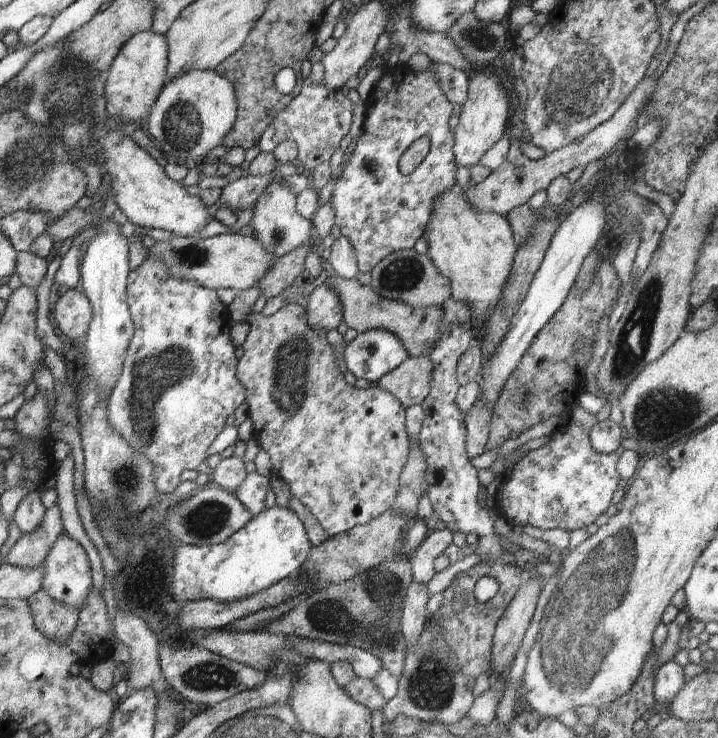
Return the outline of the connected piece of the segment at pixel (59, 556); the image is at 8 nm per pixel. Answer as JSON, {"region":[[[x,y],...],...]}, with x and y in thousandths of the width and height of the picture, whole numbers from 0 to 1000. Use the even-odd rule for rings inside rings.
{"region":[[[95,724],[81,728],[72,745],[67,748],[61,760],[61,786],[58,797],[67,802],[78,816],[95,818],[97,824],[106,824],[111,829],[120,818],[123,805],[128,799],[130,786],[127,764],[120,747],[109,734],[100,732]]]}

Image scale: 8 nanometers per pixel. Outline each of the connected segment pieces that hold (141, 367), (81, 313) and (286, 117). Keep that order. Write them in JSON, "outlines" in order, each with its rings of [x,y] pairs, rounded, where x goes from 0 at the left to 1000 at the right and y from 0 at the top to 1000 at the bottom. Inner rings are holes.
{"outlines":[[[[203,347],[198,358],[188,366],[182,366],[178,373],[178,415],[181,419],[182,432],[187,438],[187,453],[181,458],[181,466],[175,472],[174,488],[171,491],[170,504],[162,523],[156,526],[156,534],[150,541],[150,575],[156,575],[159,585],[167,585],[167,591],[175,596],[178,604],[184,607],[184,612],[195,612],[203,618],[203,623],[212,629],[214,634],[214,656],[220,667],[234,671],[244,667],[245,660],[252,654],[251,642],[256,637],[273,637],[284,623],[291,619],[287,612],[292,607],[298,595],[309,583],[313,581],[315,566],[329,558],[329,553],[343,542],[343,531],[340,523],[334,520],[334,515],[329,512],[329,499],[333,486],[326,481],[327,466],[323,463],[320,447],[326,439],[318,413],[312,413],[301,400],[301,394],[279,385],[267,382],[267,379],[248,379],[245,374],[234,371],[234,363],[228,360],[226,352],[217,352],[212,347]]],[[[96,392],[79,407],[75,428],[81,444],[113,465],[128,434],[128,413],[116,396]]],[[[450,112],[422,117],[398,149],[379,163],[358,196],[364,205],[379,207],[390,192],[407,190],[415,198],[414,220],[421,220],[426,230],[436,232],[446,222],[458,220],[462,209],[472,201],[474,190],[487,179],[492,145],[490,137],[474,122],[464,123]]]]}

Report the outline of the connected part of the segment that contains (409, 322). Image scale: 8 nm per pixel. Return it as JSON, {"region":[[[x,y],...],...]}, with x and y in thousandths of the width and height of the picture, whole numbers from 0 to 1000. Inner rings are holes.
{"region":[[[460,370],[453,373],[453,385],[457,385],[478,417],[478,434],[487,444],[499,451],[510,450],[521,444],[535,444],[554,455],[563,466],[571,484],[595,482],[593,477],[606,466],[613,455],[613,438],[618,431],[620,415],[595,415],[593,417],[577,417],[565,409],[554,409],[526,401],[513,386],[504,386],[499,378],[479,378],[475,374]]]}

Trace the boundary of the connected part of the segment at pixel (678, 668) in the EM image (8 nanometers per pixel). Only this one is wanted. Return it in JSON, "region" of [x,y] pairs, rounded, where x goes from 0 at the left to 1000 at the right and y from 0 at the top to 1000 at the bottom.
{"region":[[[942,894],[926,897],[916,908],[909,930],[909,942],[914,954],[925,957],[922,966],[928,966],[932,954],[954,928],[953,902]]]}

